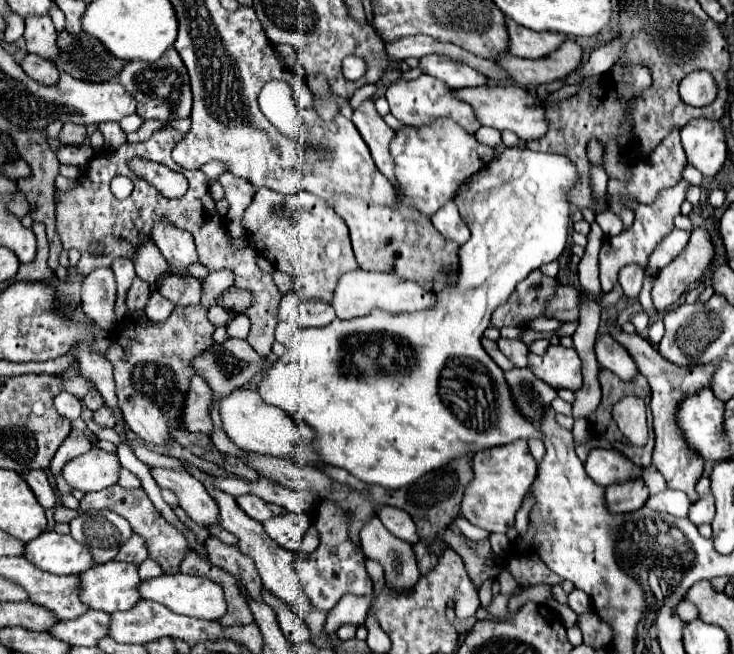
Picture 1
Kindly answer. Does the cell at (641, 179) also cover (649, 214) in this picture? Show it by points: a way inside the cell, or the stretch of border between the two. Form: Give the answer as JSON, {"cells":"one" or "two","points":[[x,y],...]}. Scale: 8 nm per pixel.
{"cells":"two","points":[[625,195],[632,196],[633,199],[636,200],[638,203],[652,204],[657,199],[657,196],[659,196],[659,192],[663,191],[664,189]]}

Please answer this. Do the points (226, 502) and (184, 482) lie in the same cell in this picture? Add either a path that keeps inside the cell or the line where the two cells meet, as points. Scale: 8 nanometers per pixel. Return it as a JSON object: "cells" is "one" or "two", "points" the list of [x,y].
{"cells":"two","points":[[189,471],[205,485],[208,493],[216,500],[220,510],[220,526]]}

